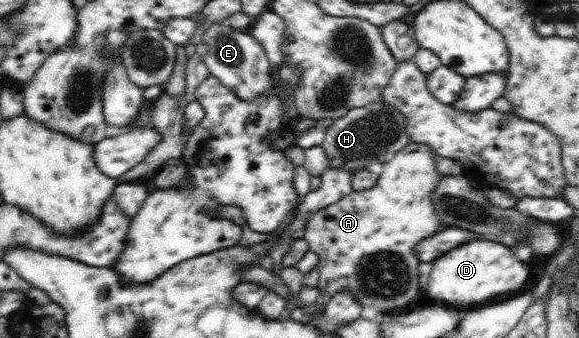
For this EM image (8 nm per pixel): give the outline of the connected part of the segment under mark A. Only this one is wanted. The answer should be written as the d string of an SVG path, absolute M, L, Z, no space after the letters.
M409 141L390 161L382 163L376 185L367 190L352 190L336 203L308 215L303 239L319 258L318 291L326 291L332 299L334 292L346 288L357 297L361 307L370 306L381 314L390 314L399 308L410 309L424 301L418 281L417 268L421 261L416 245L428 237L434 237L445 226L434 211L431 198L442 179L442 174L436 168L435 155L428 144Z

